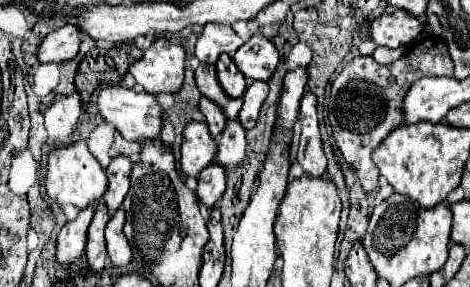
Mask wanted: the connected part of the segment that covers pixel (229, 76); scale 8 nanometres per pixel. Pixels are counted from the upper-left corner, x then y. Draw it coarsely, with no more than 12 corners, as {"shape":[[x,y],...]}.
{"shape":[[221,54],[217,80],[231,98],[245,92],[245,76]]}

